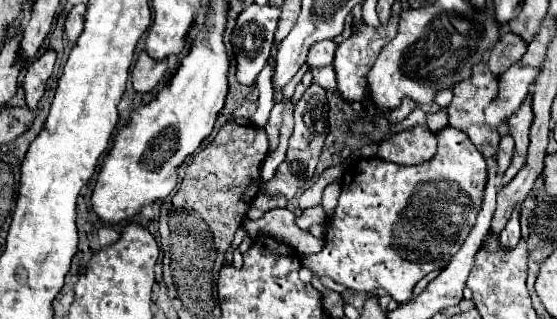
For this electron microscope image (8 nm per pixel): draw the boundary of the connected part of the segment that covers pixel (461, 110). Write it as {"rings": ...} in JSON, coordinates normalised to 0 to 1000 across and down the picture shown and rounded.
{"rings":[[[871,194],[849,207],[849,238],[842,251],[831,251],[813,276],[813,313],[806,326],[806,389],[828,414],[835,414],[846,445],[856,458],[856,470],[878,502],[892,476],[896,439],[914,420],[910,382],[903,382],[892,408],[874,408],[871,395],[871,339],[882,326],[882,313],[892,301],[892,245],[878,226],[878,207]]]}

